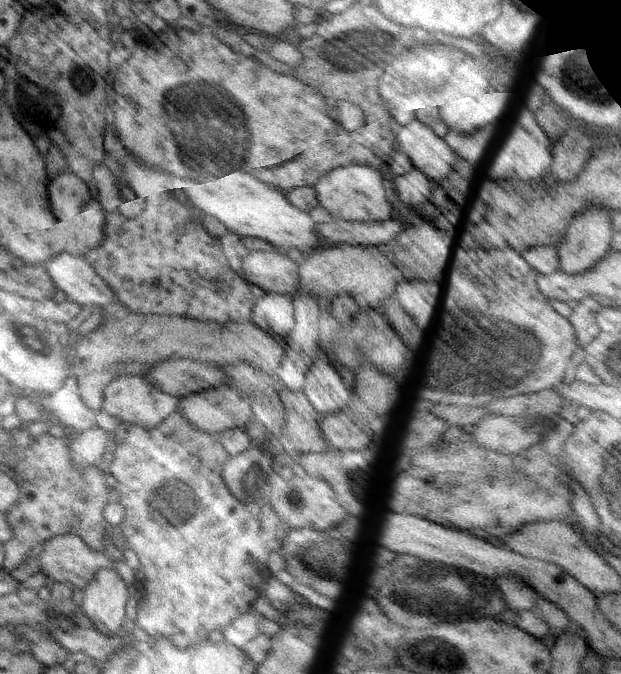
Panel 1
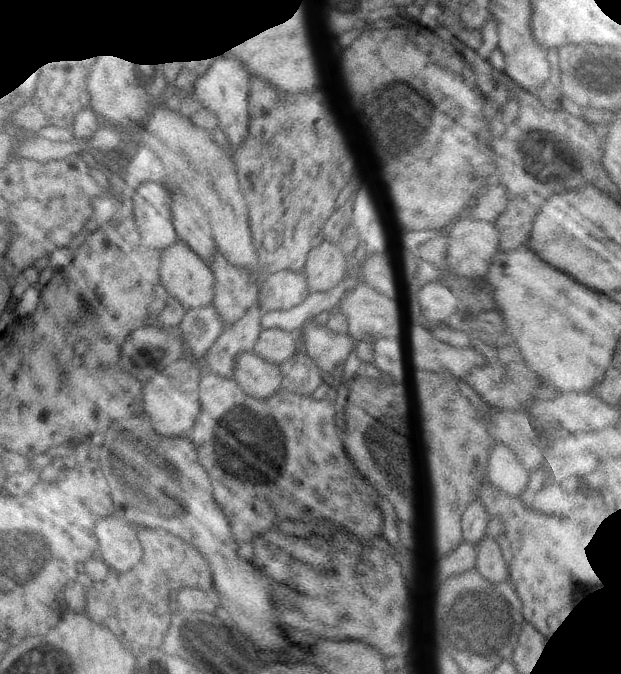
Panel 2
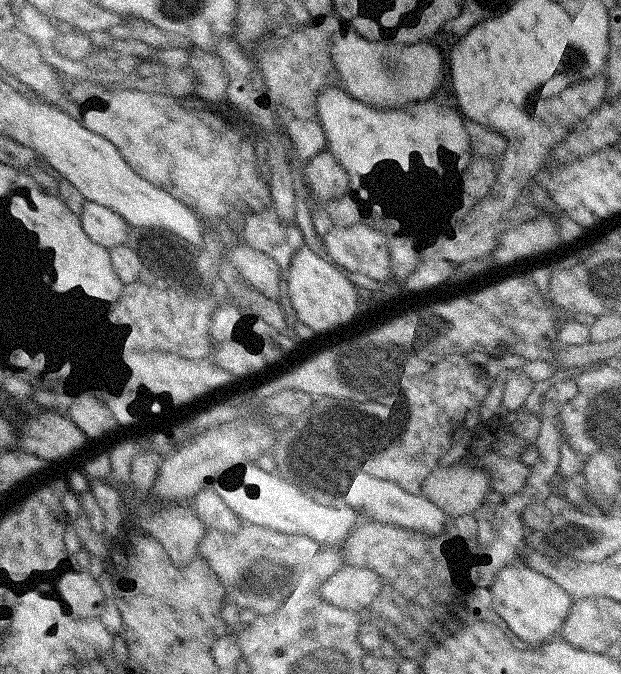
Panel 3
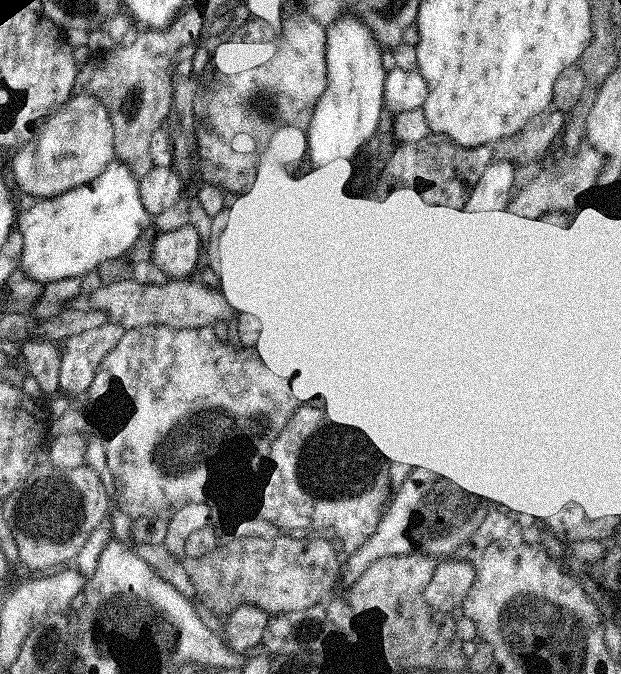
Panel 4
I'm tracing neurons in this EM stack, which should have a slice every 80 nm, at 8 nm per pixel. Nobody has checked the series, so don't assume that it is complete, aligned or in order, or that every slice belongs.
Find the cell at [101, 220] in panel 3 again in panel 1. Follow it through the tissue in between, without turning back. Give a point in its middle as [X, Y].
[67, 197]

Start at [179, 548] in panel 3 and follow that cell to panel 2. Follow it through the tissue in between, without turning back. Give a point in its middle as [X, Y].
[148, 352]

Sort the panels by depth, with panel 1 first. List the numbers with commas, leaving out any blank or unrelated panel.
1, 2, 4, 3

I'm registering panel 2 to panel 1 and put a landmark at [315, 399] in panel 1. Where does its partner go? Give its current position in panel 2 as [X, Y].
[262, 347]

